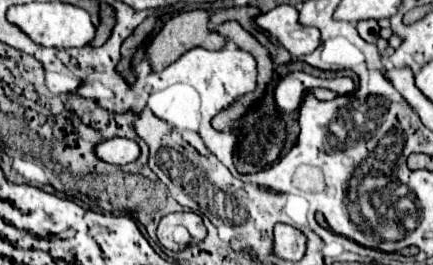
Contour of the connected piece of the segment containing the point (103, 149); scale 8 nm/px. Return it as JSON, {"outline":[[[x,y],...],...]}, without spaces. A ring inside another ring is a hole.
{"outline":[[[107,139],[93,147],[93,153],[111,165],[127,165],[139,157],[139,145],[131,139]]]}

